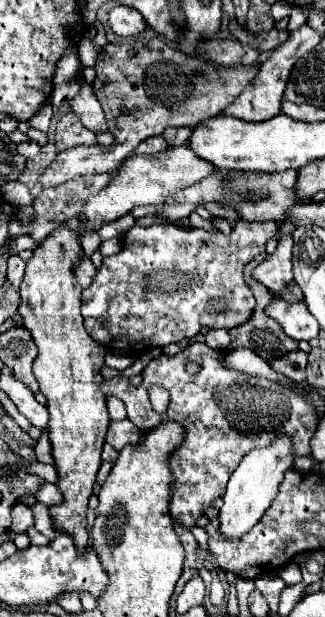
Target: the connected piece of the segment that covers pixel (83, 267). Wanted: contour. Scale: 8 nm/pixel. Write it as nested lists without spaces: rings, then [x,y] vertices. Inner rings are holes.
[[[82,258],[74,270],[74,276],[80,286],[90,286],[96,276],[96,266],[90,262],[90,258]]]

